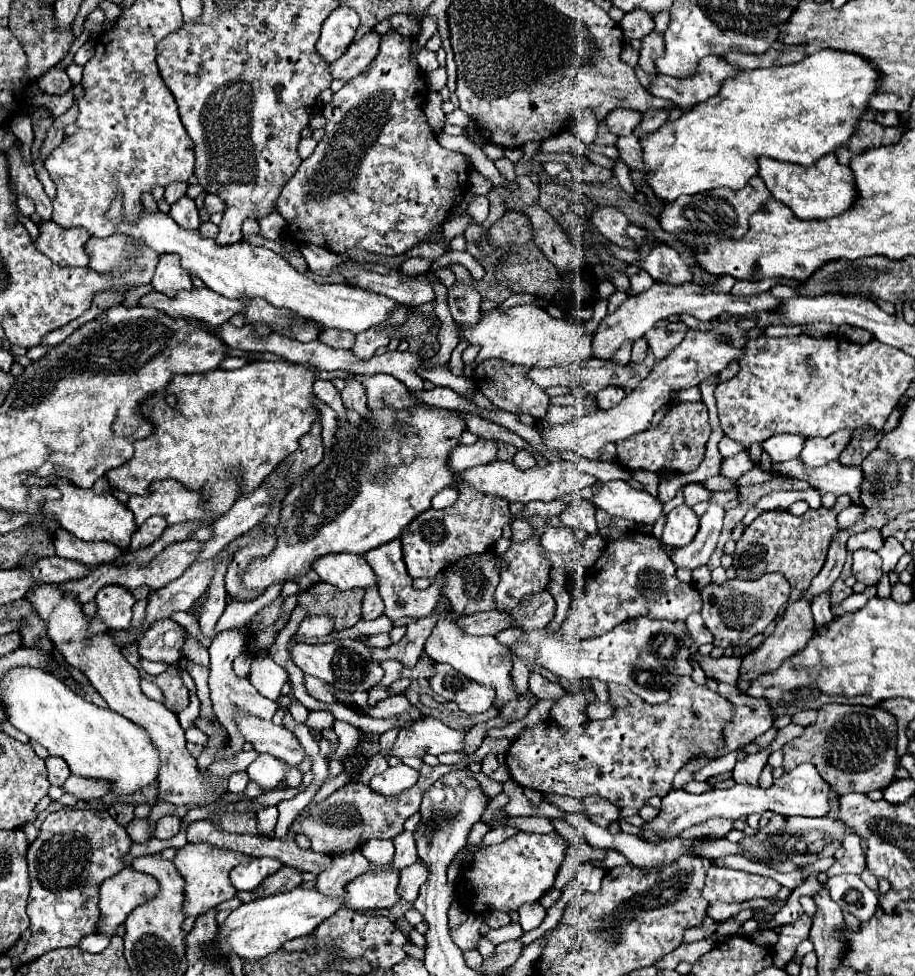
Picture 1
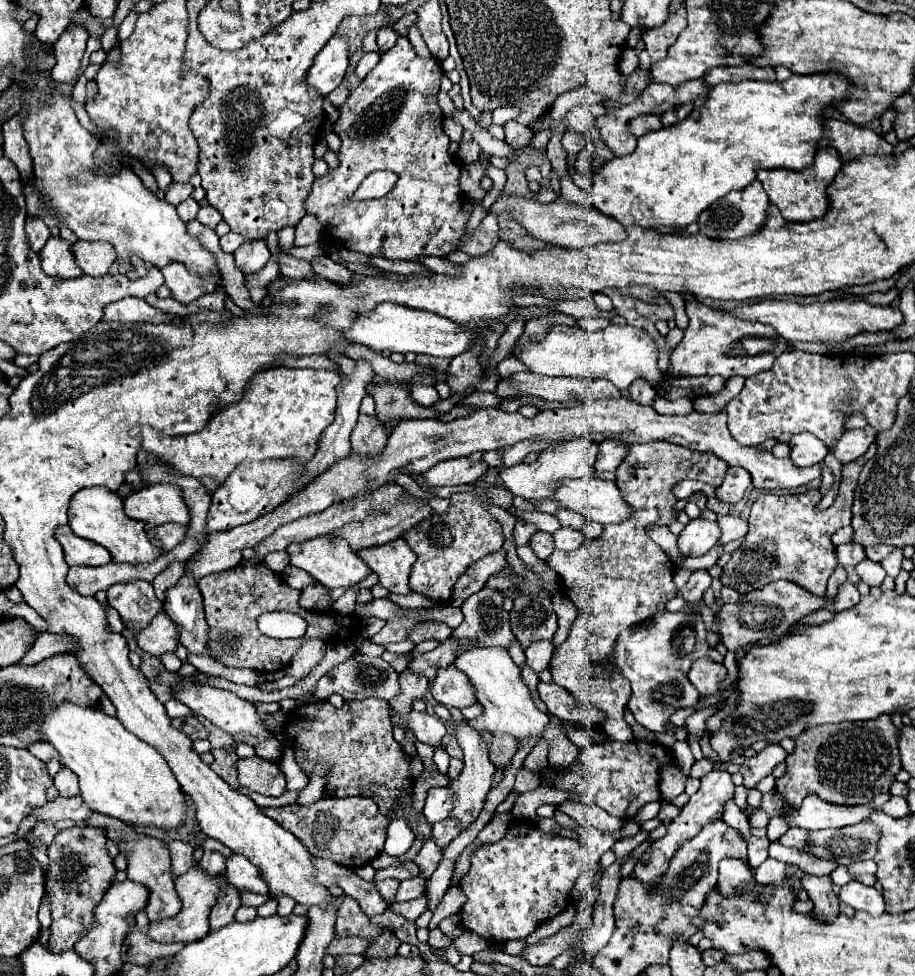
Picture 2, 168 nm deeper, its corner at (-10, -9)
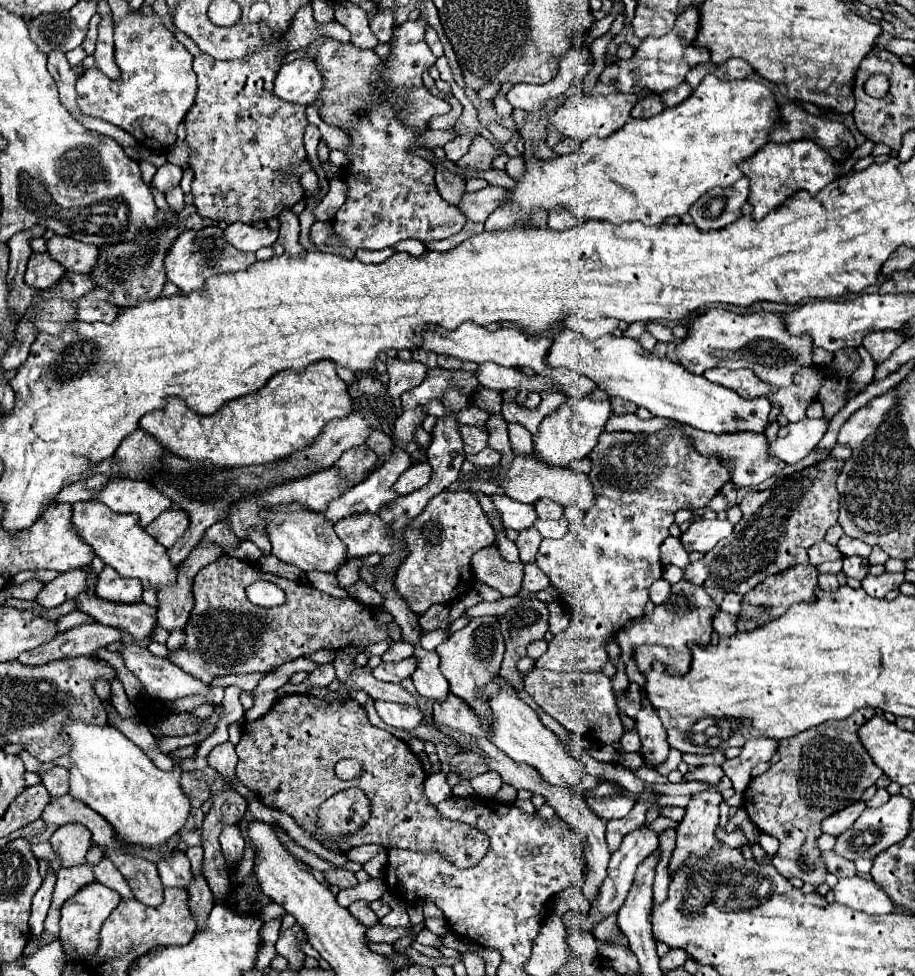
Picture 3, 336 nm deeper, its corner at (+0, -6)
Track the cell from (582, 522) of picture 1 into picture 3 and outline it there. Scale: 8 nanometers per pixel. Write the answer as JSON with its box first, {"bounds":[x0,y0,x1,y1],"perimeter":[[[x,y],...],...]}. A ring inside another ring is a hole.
{"bounds":[535,499,563,519],"perimeter":[[[549,499],[535,503],[535,509],[537,509],[539,519],[561,519],[563,517],[563,507],[559,503],[551,503]]]}

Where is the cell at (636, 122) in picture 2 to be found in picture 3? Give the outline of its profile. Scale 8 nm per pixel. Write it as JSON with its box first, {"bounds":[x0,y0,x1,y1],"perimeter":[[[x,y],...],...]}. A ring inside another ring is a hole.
{"bounds":[631,95,665,119],"perimeter":[[[651,95],[651,97],[645,97],[641,99],[641,103],[637,103],[637,107],[633,107],[631,111],[631,117],[633,119],[647,119],[647,117],[653,117],[657,113],[661,113],[665,107],[661,107],[661,95]]]}

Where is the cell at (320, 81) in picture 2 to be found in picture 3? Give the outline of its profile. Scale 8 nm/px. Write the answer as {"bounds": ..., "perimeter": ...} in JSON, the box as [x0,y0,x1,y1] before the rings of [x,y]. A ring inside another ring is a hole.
{"bounds":[275,57,325,105],"perimeter":[[[301,57],[291,63],[285,63],[279,69],[279,75],[275,79],[275,93],[285,101],[311,105],[319,97],[323,83],[325,79],[317,69],[315,59]]]}

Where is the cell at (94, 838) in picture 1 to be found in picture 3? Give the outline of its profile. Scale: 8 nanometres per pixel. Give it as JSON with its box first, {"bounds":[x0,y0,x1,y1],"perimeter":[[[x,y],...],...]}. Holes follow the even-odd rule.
{"bounds":[49,823,91,867],"perimeter":[[[69,823],[59,827],[49,839],[53,851],[59,855],[61,867],[79,867],[85,865],[87,851],[91,847],[91,833],[77,823]]]}

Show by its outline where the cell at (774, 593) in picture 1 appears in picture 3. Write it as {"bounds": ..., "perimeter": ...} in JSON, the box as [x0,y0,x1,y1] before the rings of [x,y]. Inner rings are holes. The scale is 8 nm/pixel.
{"bounds":[745,565,817,619],"perimeter":[[[797,565],[789,571],[767,577],[747,593],[745,601],[775,603],[775,619],[795,603],[817,601],[817,569],[813,565]]]}

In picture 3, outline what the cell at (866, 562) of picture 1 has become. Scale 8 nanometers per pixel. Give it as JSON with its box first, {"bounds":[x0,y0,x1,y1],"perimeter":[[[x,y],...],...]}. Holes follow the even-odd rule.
{"bounds":[843,557,869,581],"perimeter":[[[843,557],[843,571],[847,577],[855,577],[861,581],[869,573],[869,561],[861,557]]]}

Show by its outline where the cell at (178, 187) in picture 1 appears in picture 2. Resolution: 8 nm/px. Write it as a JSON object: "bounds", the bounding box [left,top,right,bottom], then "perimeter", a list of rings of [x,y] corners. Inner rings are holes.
{"bounds":[165,182,193,206],"perimeter":[[[173,182],[173,184],[167,188],[167,192],[165,192],[165,200],[167,200],[169,204],[177,206],[179,202],[187,200],[187,198],[191,196],[191,192],[193,192],[193,186],[191,186],[189,182],[185,182],[185,184]]]}

